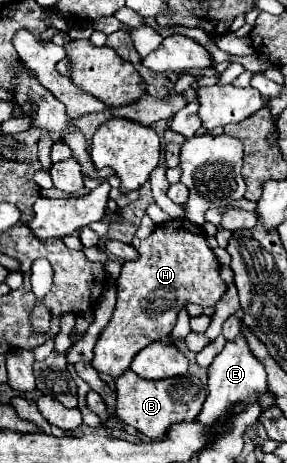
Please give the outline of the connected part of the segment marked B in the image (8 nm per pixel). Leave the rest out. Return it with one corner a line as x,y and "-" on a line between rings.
127,369
121,377
117,377
115,389
117,389
117,415
127,425
135,427
141,435
153,441
163,439
165,433
177,423
195,421
207,397
207,389
199,377
183,375
183,377
173,377
173,379
149,381
149,379
141,379
131,369

